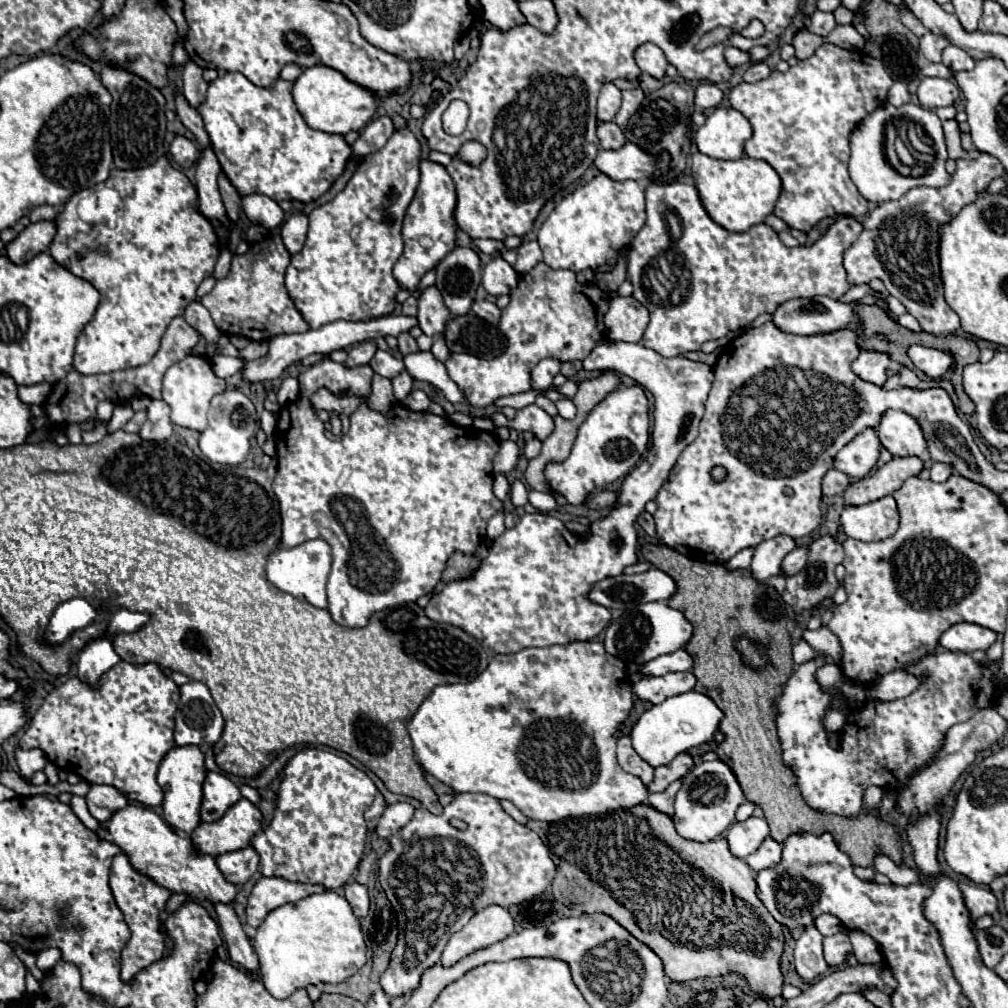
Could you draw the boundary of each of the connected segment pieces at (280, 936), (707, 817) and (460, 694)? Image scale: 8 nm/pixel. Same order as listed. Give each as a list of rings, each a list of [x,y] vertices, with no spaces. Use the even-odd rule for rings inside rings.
[[[322,892],[322,894],[306,896],[300,902],[284,904],[282,908],[276,908],[256,928],[256,934],[252,938],[252,946],[254,946],[254,952],[258,954],[258,960],[260,960],[264,988],[274,998],[288,998],[298,988],[306,988],[310,984],[344,982],[346,978],[356,974],[366,962],[366,944],[364,944],[364,938],[360,932],[358,918],[352,914],[352,908],[346,902],[346,898],[338,896],[336,892]]]
[[[722,760],[696,764],[686,774],[682,788],[676,794],[676,804],[674,804],[676,814],[672,818],[676,832],[688,840],[710,842],[710,840],[718,838],[734,822],[734,814],[736,814],[738,806],[744,802],[746,802],[746,798],[740,790],[736,776]]]
[[[586,640],[586,642],[570,642],[564,646],[546,646],[546,648],[524,648],[516,654],[496,654],[488,668],[474,678],[468,684],[446,684],[436,686],[434,692],[422,702],[418,712],[408,724],[408,732],[414,744],[414,754],[422,768],[432,774],[436,780],[450,786],[454,792],[482,792],[488,796],[494,796],[498,800],[510,800],[524,816],[530,820],[542,820],[542,822],[558,822],[564,818],[574,816],[598,816],[610,810],[618,808],[632,808],[638,804],[644,804],[650,796],[648,788],[638,780],[636,776],[624,772],[620,764],[616,762],[616,738],[614,732],[620,726],[620,722],[628,716],[632,708],[632,686],[626,674],[626,664],[618,660],[616,656],[610,656],[602,642],[598,640]]]

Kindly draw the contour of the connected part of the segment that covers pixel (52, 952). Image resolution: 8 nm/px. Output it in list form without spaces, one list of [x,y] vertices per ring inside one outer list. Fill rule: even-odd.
[[[48,948],[48,950],[44,950],[44,952],[40,952],[38,954],[38,958],[36,958],[36,966],[42,970],[46,971],[54,967],[54,964],[60,960],[60,952],[56,950],[56,948]]]

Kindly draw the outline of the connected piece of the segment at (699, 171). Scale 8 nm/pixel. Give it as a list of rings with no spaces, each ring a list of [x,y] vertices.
[[[694,152],[690,154],[688,176],[690,182],[698,188],[702,206],[706,208],[706,212],[710,212],[710,218],[730,232],[744,232],[752,224],[764,222],[764,218],[772,214],[782,188],[780,176],[768,162],[748,156],[742,156],[738,160],[718,160],[702,152]]]

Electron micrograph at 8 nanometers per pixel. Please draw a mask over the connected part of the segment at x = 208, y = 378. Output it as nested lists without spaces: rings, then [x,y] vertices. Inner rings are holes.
[[[192,354],[186,356],[184,360],[172,364],[164,372],[164,378],[162,378],[162,398],[172,408],[172,414],[170,414],[172,422],[178,426],[184,426],[184,428],[198,430],[198,432],[202,432],[206,428],[206,424],[208,424],[206,412],[208,412],[210,400],[218,392],[224,392],[224,380],[212,372],[208,358],[202,358],[202,356],[192,356]]]

